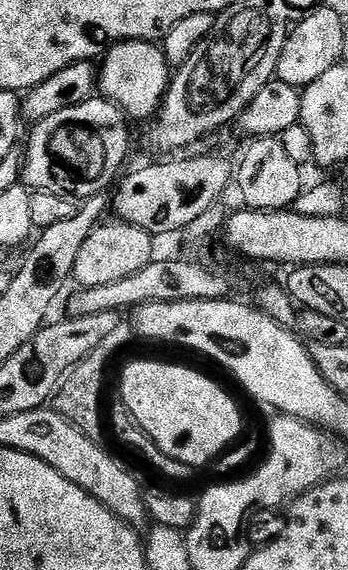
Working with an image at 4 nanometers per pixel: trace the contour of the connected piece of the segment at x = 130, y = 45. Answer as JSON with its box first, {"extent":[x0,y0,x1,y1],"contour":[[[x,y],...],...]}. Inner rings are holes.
{"extent":[97,40,172,120],"contour":[[[128,40],[114,43],[103,55],[97,70],[97,86],[102,97],[118,104],[128,119],[151,120],[163,105],[163,97],[167,95],[167,87],[171,85],[172,77],[172,67],[156,43]]]}

